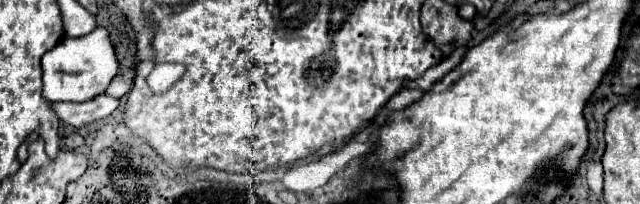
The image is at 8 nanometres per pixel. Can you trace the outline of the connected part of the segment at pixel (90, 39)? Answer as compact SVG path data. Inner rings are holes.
M96 27L92 33L78 39L64 37L60 45L42 57L42 69L44 97L48 101L88 101L106 91L108 83L118 73L118 59L114 45L108 39L108 31L104 27Z

